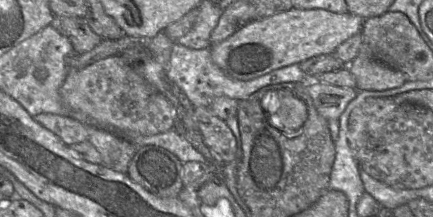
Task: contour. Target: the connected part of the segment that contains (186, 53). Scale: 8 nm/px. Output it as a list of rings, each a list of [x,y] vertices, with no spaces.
[[[176,43],[172,49],[167,76],[194,107],[210,107],[212,101],[221,96],[242,101],[270,85],[307,81],[306,75],[299,64],[289,65],[248,81],[233,79],[214,63],[211,49],[191,49]]]

